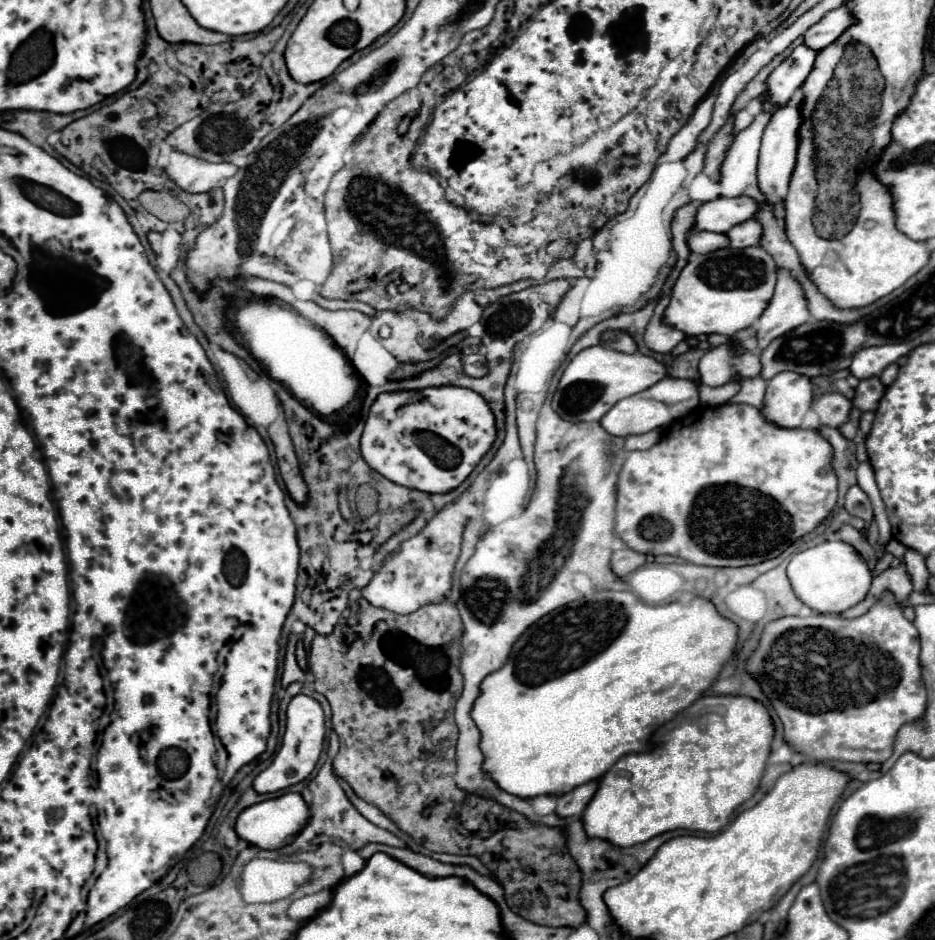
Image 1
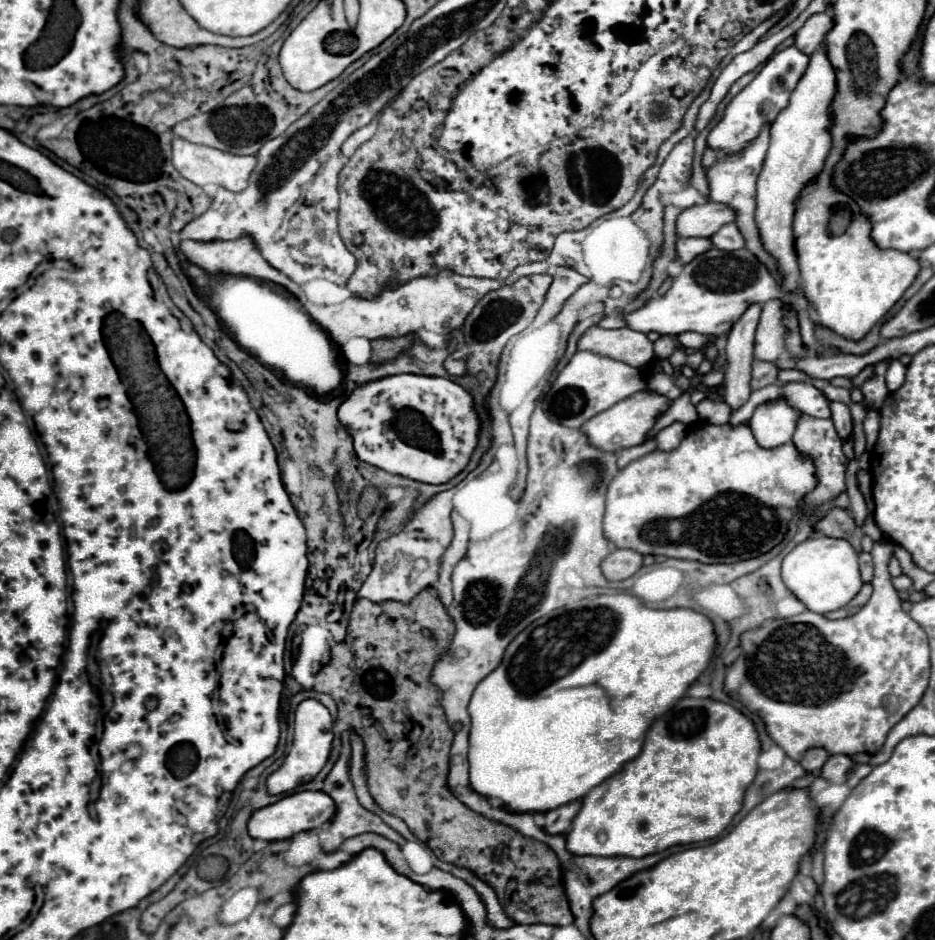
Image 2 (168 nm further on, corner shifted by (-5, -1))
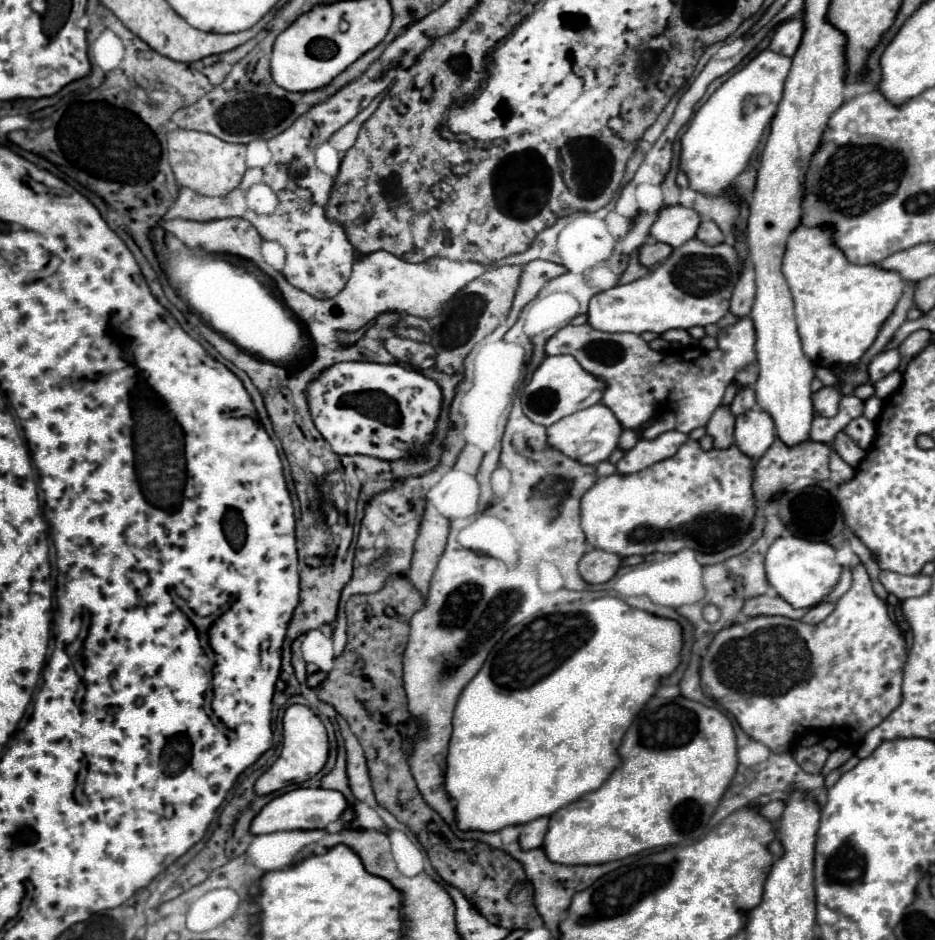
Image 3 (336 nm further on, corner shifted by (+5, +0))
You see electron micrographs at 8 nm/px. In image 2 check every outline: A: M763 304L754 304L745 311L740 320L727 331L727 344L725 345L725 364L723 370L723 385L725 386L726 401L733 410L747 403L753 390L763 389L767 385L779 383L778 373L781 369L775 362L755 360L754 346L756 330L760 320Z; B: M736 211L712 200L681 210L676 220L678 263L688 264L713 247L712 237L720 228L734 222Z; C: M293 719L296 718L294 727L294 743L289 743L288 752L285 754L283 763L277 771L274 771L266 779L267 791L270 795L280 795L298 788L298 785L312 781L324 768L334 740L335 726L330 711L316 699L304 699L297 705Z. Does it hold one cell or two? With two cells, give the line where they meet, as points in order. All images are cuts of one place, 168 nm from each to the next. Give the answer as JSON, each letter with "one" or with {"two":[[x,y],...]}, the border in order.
{"A":{"two":[[754,359],[751,364],[749,380],[749,387],[752,390]]},"B":{"two":[[677,238],[680,236],[706,236],[708,238]]},"C":"one"}

